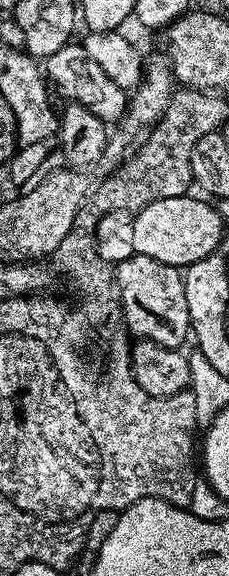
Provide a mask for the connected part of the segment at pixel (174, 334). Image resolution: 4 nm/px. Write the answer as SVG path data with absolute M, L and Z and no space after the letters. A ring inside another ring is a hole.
M134 254L127 261L116 264L113 270L118 304L122 306L126 328L136 338L152 341L166 349L179 349L191 333L183 273L141 254Z

